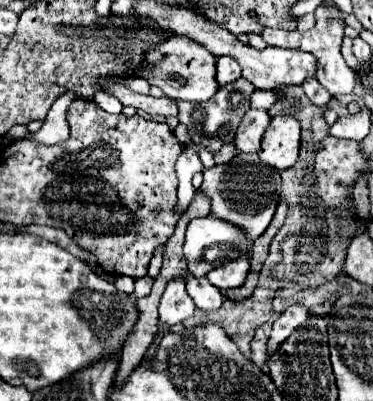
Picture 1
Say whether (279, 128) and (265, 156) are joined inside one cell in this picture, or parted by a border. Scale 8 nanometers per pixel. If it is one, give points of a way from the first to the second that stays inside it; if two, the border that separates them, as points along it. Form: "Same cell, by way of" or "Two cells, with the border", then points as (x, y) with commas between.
Same cell, by way of (273, 142)

